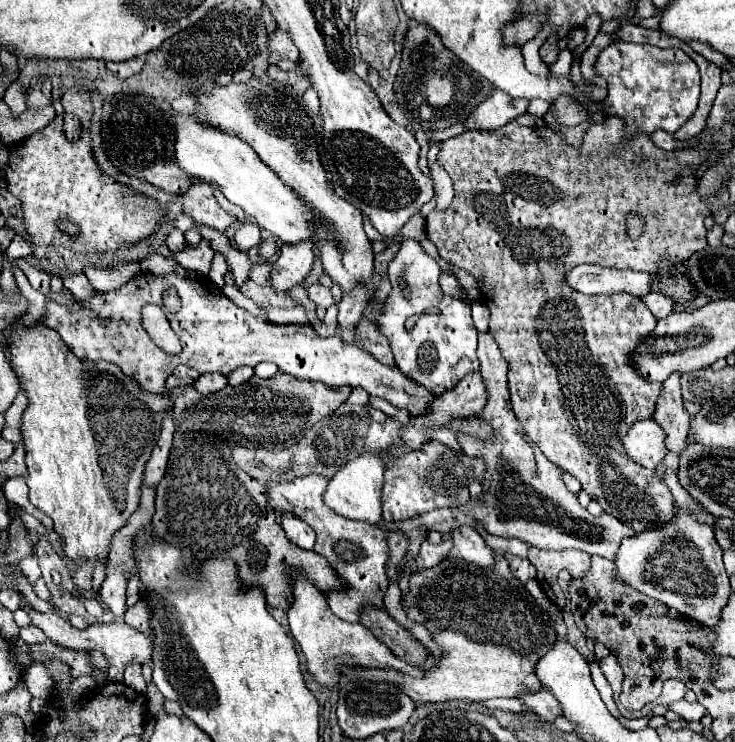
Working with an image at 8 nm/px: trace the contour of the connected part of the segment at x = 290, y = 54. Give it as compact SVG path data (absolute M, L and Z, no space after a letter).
M277 30L273 34L273 38L269 38L269 52L271 52L271 56L269 56L271 64L277 64L279 60L297 62L297 56L299 56L293 40L289 40L289 36L285 36L285 32L281 32L281 30Z

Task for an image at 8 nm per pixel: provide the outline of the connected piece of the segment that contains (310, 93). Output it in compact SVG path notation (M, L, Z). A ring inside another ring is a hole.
M309 88L301 98L303 99L299 101L299 106L301 106L308 115L317 115L319 113L320 101L317 92L315 92L313 88Z

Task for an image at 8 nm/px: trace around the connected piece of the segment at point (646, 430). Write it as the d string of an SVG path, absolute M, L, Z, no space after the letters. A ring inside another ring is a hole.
M653 418L635 422L623 438L623 446L631 460L651 470L655 470L667 454L665 432Z

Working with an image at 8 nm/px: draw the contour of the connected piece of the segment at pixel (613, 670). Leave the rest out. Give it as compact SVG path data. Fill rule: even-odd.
M609 654L607 658L601 658L601 660L599 660L599 666L601 666L605 678L607 678L609 684L611 684L611 688L613 688L613 698L615 698L615 702L617 702L619 692L621 692L621 682L623 682L621 666L617 664L617 658L615 658L613 654Z

